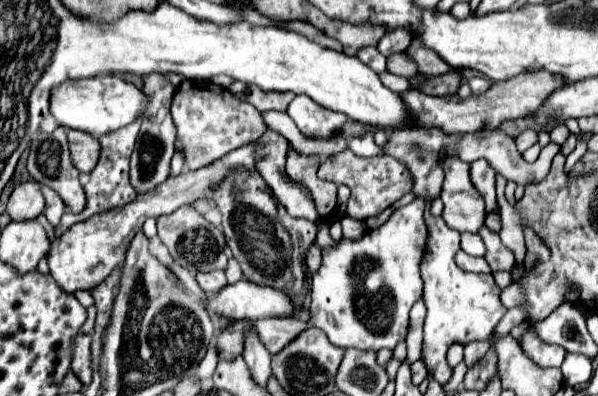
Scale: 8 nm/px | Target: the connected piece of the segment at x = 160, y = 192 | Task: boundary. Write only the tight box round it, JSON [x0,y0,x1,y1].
[47,144,255,294]

